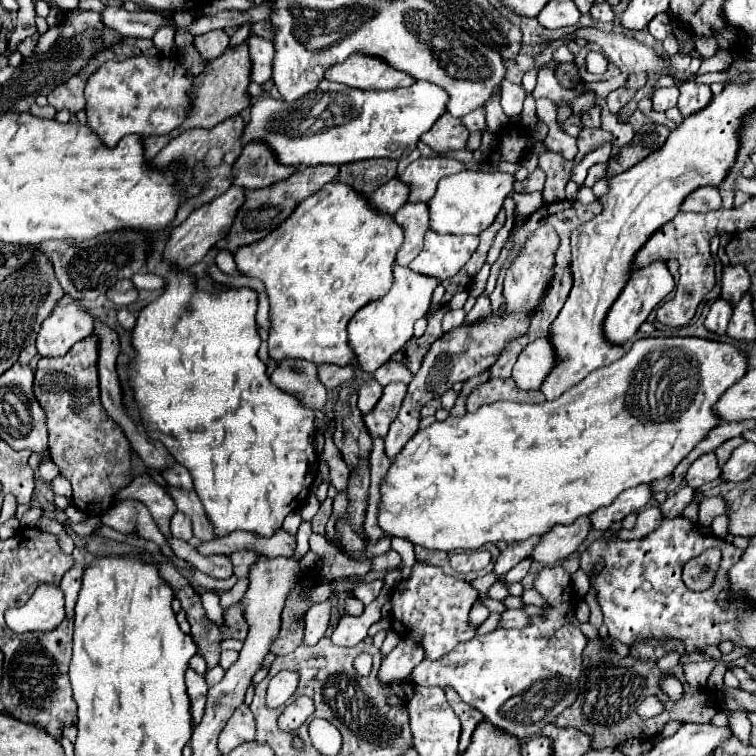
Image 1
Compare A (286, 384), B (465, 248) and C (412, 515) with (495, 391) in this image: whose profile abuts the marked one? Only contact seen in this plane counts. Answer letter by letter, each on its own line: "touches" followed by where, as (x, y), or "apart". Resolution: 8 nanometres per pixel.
A: apart
B: apart
C: touches (507, 400)

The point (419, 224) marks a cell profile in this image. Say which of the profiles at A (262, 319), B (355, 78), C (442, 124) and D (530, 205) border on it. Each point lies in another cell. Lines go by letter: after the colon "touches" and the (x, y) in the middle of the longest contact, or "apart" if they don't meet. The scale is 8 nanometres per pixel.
A: apart
B: apart
C: apart
D: apart

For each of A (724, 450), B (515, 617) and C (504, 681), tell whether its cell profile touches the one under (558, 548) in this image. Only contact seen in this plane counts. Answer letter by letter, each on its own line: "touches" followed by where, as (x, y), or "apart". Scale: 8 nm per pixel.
A: apart
B: apart
C: touches (552, 565)

